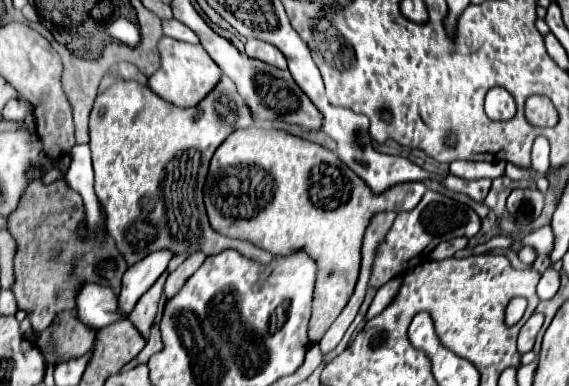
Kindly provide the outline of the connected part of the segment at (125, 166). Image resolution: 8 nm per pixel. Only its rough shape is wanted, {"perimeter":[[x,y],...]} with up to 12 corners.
{"perimeter":[[229,77],[197,107],[137,81],[89,117],[95,195],[127,265],[271,253],[211,229],[215,149],[253,125]]}

